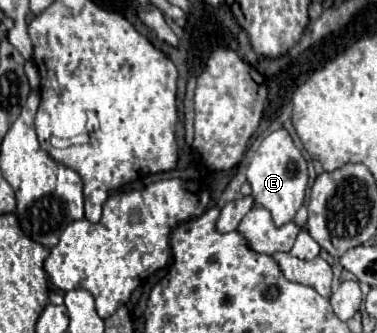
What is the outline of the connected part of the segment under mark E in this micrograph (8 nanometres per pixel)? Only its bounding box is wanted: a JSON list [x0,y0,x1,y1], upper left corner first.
[247,128,309,226]

